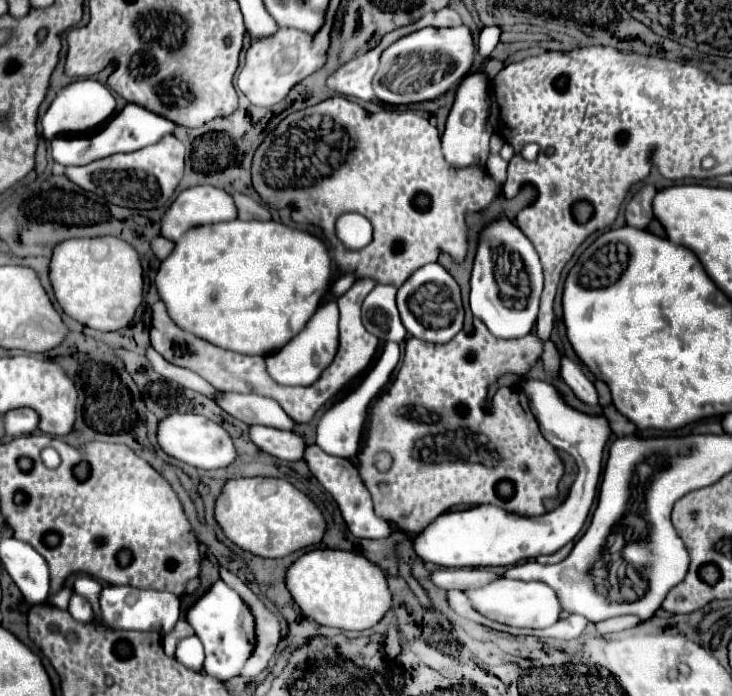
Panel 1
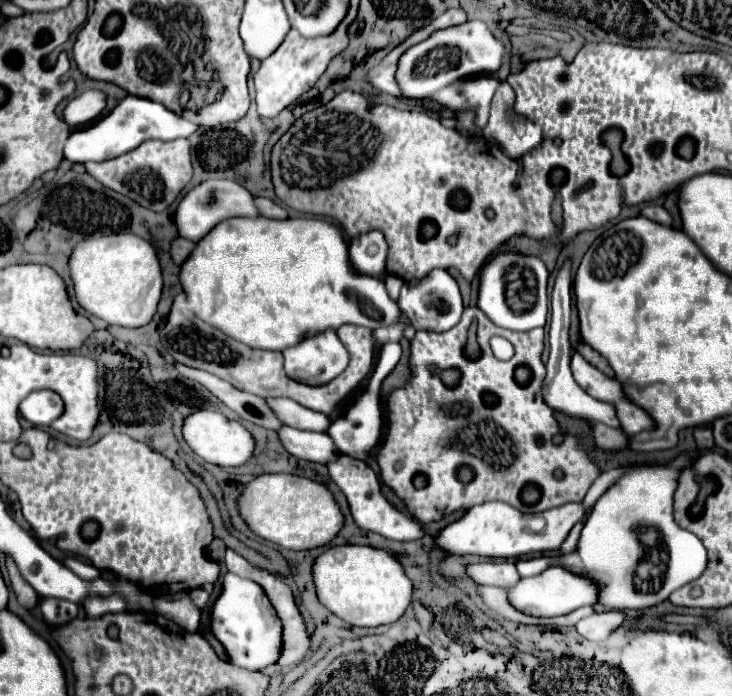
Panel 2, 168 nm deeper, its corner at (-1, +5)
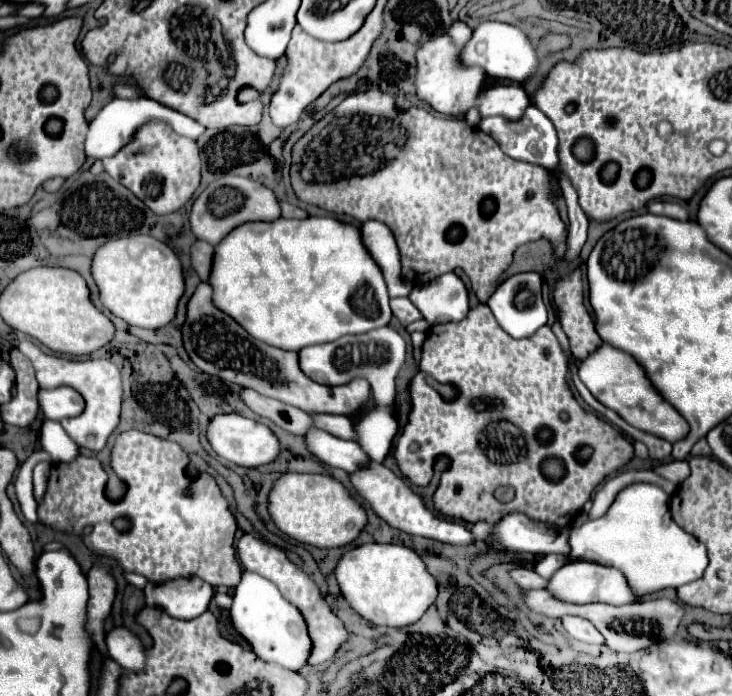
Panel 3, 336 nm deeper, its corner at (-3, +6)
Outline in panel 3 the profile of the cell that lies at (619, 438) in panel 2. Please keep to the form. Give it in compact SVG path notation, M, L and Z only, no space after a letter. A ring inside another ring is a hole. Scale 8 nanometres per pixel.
M488 305L470 309L466 319L460 323L434 325L422 345L420 373L412 381L412 411L394 449L402 475L416 485L428 485L434 477L434 463L444 455L450 459L450 467L442 471L440 485L434 493L434 507L442 515L462 519L466 523L484 521L494 525L508 513L524 513L534 521L554 527L568 527L576 515L580 515L584 503L592 497L592 491L634 457L634 447L620 429L616 431L606 419L586 413L580 407L572 395L566 375L568 357L548 325L538 329L532 337L514 339L496 323ZM428 377L438 383L454 385L458 395L454 399L444 399L428 383ZM562 411L568 413L568 419L560 417ZM486 427L490 427L490 455L494 455L494 461L482 449L482 433L486 433ZM544 431L548 431L548 437L540 439ZM552 461L562 467L556 471L556 475L552 475ZM504 485L512 487L516 493L508 503L502 503L494 497L494 491Z

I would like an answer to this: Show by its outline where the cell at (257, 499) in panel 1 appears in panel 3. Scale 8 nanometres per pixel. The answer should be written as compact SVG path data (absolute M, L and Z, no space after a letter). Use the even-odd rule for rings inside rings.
M284 473L270 493L270 515L276 527L288 537L320 549L344 547L352 543L366 527L366 509L348 493L348 489L328 475Z

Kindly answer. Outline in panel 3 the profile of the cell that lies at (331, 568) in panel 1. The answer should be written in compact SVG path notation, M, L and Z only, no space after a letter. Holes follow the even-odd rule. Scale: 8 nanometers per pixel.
M368 543L356 547L338 561L334 573L350 607L374 625L412 625L434 605L438 595L438 581L428 573L422 557L406 545Z

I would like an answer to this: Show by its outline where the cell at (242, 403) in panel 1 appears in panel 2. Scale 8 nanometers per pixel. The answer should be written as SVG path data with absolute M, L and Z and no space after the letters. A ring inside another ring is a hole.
M266 398L266 404L276 414L276 418L292 428L298 430L314 430L314 432L326 432L330 426L330 420L326 414L306 410L304 406L296 404L290 398Z

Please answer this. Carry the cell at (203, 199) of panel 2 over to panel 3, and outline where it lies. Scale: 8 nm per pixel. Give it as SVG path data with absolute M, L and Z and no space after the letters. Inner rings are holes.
M224 175L218 181L212 181L204 193L194 201L190 213L190 225L198 239L208 241L210 245L218 245L232 229L248 221L276 221L280 219L280 203L272 189L262 183L254 183L248 177Z

